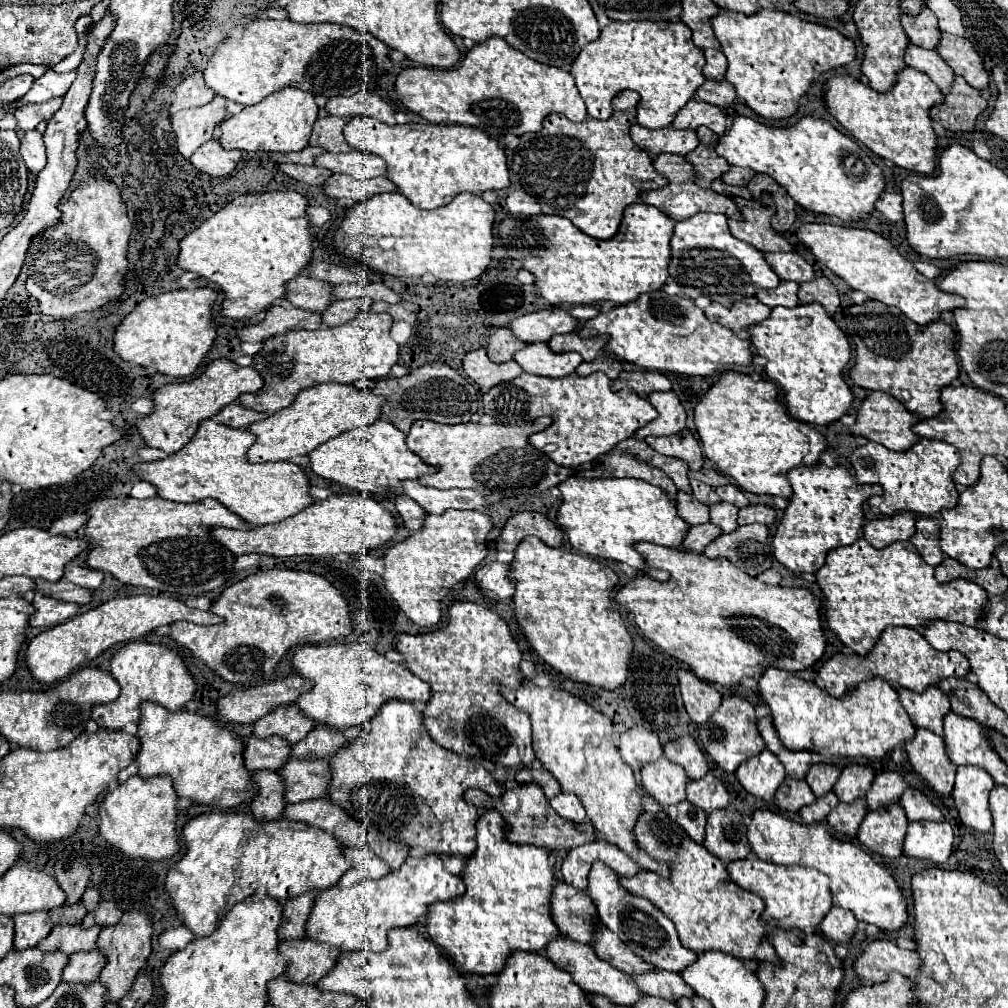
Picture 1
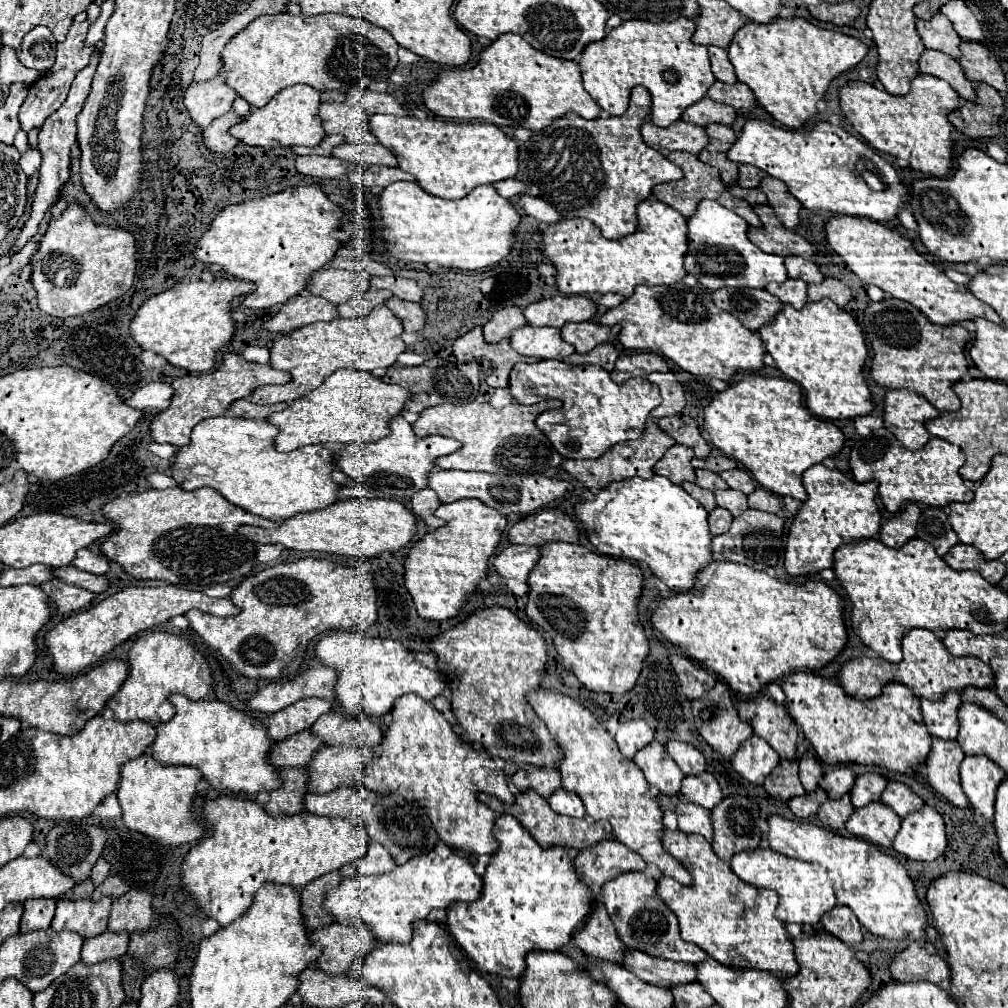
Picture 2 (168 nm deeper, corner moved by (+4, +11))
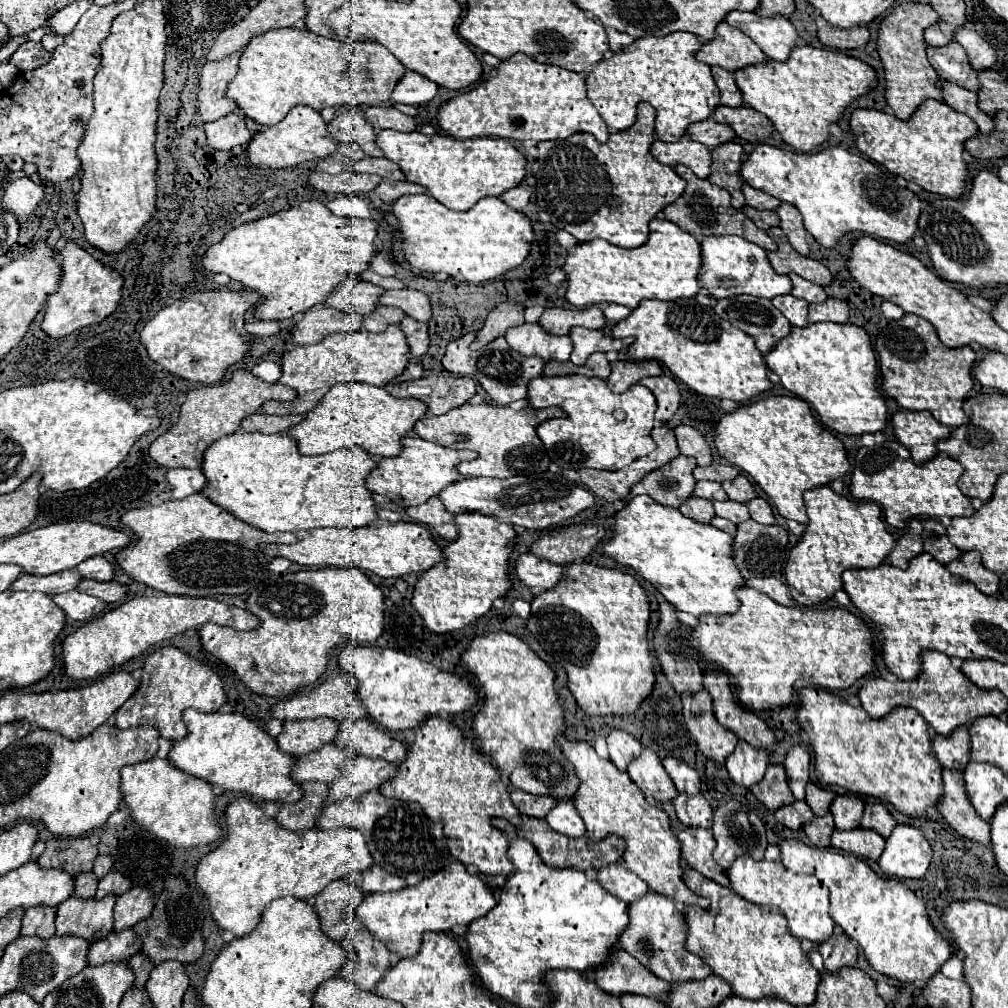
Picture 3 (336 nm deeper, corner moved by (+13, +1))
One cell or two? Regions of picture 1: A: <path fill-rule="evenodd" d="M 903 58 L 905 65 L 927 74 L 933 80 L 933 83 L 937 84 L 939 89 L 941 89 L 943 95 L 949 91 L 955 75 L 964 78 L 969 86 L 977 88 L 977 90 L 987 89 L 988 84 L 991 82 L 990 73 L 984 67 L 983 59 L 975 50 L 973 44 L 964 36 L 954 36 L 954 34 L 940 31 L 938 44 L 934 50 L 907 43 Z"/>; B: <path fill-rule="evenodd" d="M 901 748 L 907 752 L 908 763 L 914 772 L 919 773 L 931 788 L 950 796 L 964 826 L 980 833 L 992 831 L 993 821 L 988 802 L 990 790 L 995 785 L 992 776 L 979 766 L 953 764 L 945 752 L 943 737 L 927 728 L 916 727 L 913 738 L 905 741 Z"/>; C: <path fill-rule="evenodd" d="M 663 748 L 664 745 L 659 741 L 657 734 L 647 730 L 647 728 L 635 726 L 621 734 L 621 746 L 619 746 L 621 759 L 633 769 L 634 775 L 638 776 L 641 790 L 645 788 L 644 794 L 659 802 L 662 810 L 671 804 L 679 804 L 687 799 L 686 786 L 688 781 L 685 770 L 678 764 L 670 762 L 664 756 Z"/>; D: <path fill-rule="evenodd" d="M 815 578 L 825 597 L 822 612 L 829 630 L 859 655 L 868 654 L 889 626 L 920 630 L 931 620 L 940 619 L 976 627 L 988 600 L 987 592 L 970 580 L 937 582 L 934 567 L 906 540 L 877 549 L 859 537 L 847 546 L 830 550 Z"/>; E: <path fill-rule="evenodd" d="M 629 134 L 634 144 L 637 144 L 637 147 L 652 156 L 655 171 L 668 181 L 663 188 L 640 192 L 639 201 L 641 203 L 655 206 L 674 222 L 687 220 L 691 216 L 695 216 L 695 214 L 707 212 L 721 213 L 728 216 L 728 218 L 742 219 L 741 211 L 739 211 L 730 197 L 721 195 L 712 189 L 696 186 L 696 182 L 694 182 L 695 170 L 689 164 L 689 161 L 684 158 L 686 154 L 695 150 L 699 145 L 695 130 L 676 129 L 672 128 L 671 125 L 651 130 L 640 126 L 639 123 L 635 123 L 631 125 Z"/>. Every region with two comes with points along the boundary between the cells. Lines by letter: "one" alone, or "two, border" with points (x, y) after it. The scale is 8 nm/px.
A: two, border (935, 49), (936, 53), (956, 74)
B: two, border (958, 765), (955, 770), (950, 795)
C: two, border (663, 755), (646, 764), (639, 771), (638, 776)
D: one
E: two, border (683, 156), (677, 153), (662, 152), (652, 157)

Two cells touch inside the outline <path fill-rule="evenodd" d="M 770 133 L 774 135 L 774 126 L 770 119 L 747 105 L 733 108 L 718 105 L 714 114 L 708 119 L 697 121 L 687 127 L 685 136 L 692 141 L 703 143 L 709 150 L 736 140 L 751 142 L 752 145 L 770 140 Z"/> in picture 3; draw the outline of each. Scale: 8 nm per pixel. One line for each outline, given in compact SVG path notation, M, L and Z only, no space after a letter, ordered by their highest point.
M718 105L714 108L713 119L717 123L730 125L735 131L738 141L751 142L752 145L770 140L770 133L774 135L774 126L770 119L747 105L733 108Z
M712 116L689 125L685 136L690 137L692 141L697 141L697 143L703 143L709 147L710 151L717 145L736 140L732 127L724 123L717 123Z

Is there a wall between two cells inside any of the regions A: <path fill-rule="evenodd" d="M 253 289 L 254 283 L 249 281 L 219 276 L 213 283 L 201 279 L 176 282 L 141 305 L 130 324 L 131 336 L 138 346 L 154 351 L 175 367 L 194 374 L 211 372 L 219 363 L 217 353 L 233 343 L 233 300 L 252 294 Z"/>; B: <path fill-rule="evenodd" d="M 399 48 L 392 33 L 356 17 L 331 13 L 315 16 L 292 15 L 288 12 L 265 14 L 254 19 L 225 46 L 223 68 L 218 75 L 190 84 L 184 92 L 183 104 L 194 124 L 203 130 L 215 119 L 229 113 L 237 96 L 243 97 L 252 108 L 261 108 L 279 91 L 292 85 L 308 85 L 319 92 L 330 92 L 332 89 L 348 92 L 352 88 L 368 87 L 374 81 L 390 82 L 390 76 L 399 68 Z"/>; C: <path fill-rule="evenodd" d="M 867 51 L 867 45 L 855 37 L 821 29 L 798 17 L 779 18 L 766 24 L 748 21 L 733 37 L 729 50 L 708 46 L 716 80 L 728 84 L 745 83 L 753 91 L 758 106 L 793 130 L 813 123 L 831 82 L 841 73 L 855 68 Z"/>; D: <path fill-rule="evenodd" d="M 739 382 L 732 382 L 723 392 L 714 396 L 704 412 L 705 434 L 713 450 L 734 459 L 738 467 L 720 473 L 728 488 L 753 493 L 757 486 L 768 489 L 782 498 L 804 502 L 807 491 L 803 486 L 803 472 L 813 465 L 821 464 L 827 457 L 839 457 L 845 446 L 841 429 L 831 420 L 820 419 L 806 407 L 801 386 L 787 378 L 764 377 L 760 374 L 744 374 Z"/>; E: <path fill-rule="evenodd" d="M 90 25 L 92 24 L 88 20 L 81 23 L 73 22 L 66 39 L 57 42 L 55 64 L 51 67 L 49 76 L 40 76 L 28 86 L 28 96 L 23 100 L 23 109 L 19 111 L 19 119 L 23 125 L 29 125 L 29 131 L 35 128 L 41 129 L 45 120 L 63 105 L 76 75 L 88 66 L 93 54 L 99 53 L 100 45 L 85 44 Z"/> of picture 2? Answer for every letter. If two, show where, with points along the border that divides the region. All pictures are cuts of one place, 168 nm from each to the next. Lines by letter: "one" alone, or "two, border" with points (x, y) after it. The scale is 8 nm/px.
A: one
B: two, border (221, 72), (225, 83), (238, 95)
C: two, border (728, 50), (727, 56), (738, 81)
D: two, border (738, 466), (741, 465), (758, 485)
E: one

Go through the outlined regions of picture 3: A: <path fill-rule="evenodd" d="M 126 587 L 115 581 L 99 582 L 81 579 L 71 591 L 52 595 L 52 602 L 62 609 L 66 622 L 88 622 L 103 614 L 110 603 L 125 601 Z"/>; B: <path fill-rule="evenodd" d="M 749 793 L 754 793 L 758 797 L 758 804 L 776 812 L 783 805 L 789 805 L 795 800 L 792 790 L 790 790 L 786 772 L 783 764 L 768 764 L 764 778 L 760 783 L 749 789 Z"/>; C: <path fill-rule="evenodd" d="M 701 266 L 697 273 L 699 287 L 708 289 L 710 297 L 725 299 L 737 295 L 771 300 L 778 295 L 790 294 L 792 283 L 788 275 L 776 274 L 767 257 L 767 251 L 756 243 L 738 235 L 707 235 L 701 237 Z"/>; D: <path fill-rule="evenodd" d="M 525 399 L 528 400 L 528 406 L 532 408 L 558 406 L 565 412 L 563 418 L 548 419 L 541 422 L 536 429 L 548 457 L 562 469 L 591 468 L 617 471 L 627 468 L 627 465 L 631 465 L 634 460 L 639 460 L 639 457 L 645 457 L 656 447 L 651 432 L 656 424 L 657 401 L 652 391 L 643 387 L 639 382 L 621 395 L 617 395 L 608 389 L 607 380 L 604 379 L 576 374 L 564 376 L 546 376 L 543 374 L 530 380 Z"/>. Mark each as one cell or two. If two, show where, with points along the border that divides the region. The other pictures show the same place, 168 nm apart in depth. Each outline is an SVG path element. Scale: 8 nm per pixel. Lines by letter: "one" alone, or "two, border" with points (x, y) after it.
A: two, border (74, 588), (97, 596), (109, 603)
B: one
C: one
D: one

